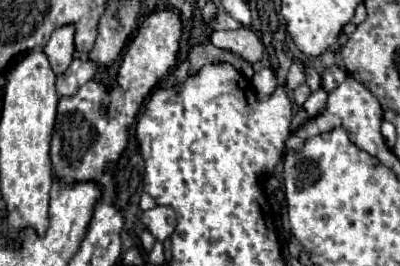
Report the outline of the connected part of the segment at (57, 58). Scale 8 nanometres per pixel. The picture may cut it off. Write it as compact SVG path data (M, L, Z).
M66 25L66 27L60 27L52 33L50 41L46 43L44 47L44 53L50 61L50 67L56 75L62 75L72 57L74 57L74 27L72 25Z

